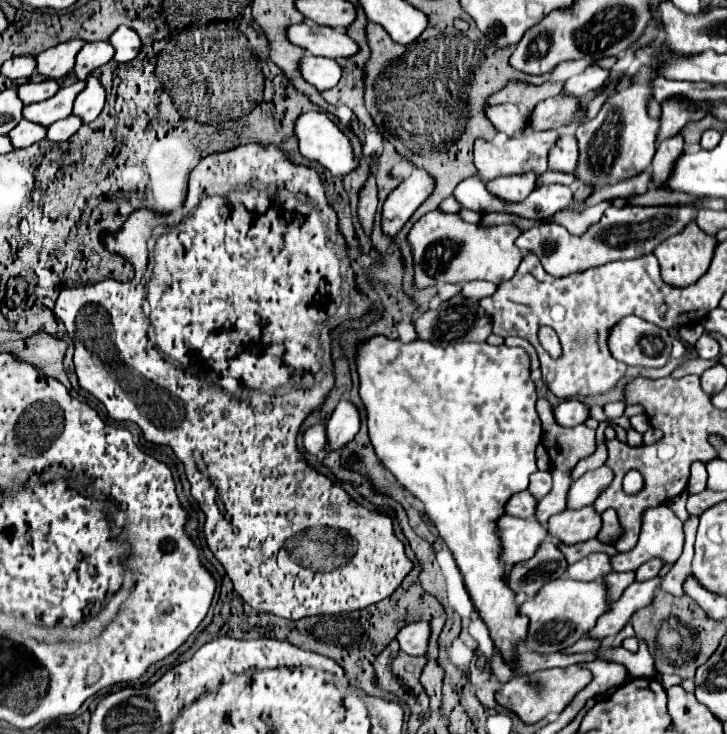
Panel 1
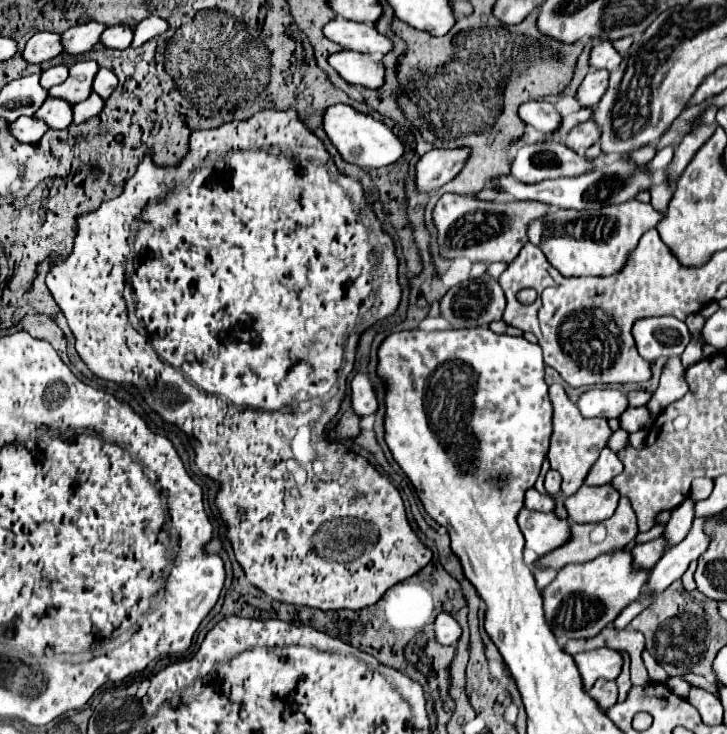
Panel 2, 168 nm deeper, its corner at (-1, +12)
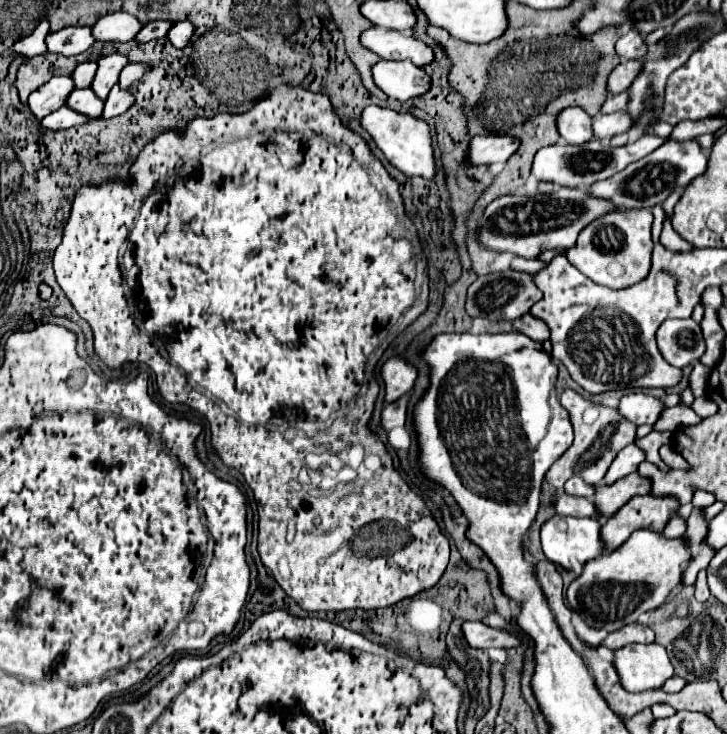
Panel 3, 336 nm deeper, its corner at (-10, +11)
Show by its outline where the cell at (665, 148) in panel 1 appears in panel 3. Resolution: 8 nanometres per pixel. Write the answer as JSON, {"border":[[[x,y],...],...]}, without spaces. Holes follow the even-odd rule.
{"border":[[[665,219],[665,223],[663,223],[661,245],[663,245],[665,249],[669,249],[669,251],[675,251],[675,253],[685,253],[685,251],[693,251],[693,249],[695,249],[691,243],[683,241],[683,239],[675,233],[675,229],[671,227],[671,223],[669,223],[667,219]]]}

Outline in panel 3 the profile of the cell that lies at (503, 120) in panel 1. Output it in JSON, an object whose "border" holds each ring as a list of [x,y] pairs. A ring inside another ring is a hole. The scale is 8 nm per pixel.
{"border":[[[569,107],[559,113],[557,129],[563,139],[575,145],[583,145],[593,139],[593,127],[591,127],[591,115],[587,115],[579,107]]]}

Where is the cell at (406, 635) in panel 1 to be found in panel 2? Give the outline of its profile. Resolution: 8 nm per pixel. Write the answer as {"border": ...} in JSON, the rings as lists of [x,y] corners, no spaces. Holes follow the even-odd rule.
{"border":[[[442,612],[442,614],[438,614],[436,616],[436,620],[434,620],[434,634],[436,634],[436,642],[440,642],[442,646],[450,646],[450,644],[456,644],[456,640],[460,638],[460,626],[458,626],[458,622],[450,616],[450,614],[446,614],[446,612]]]}

